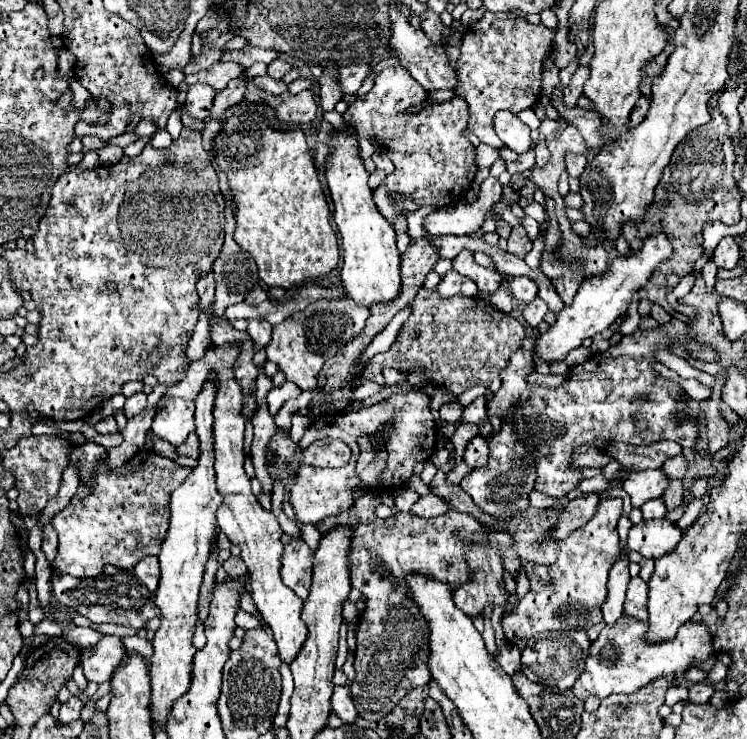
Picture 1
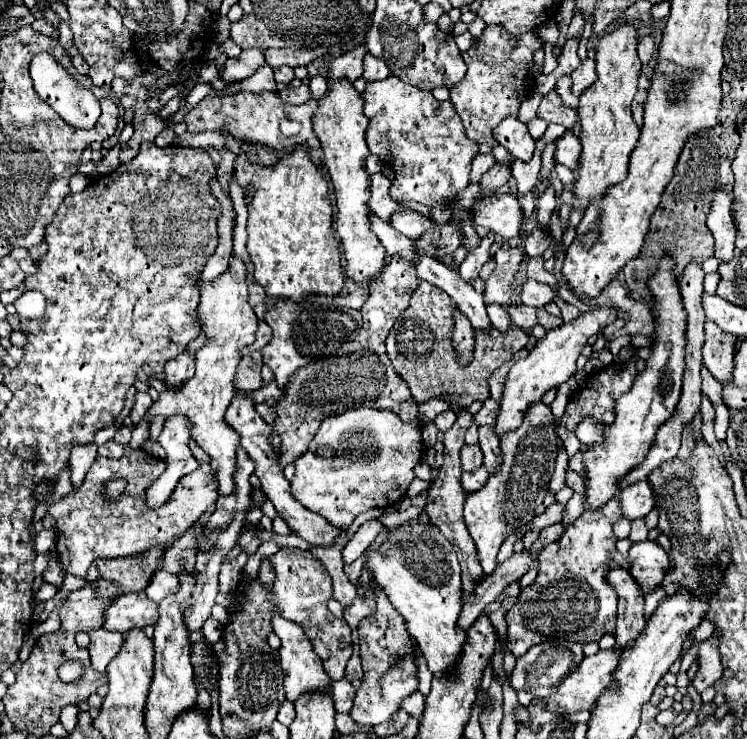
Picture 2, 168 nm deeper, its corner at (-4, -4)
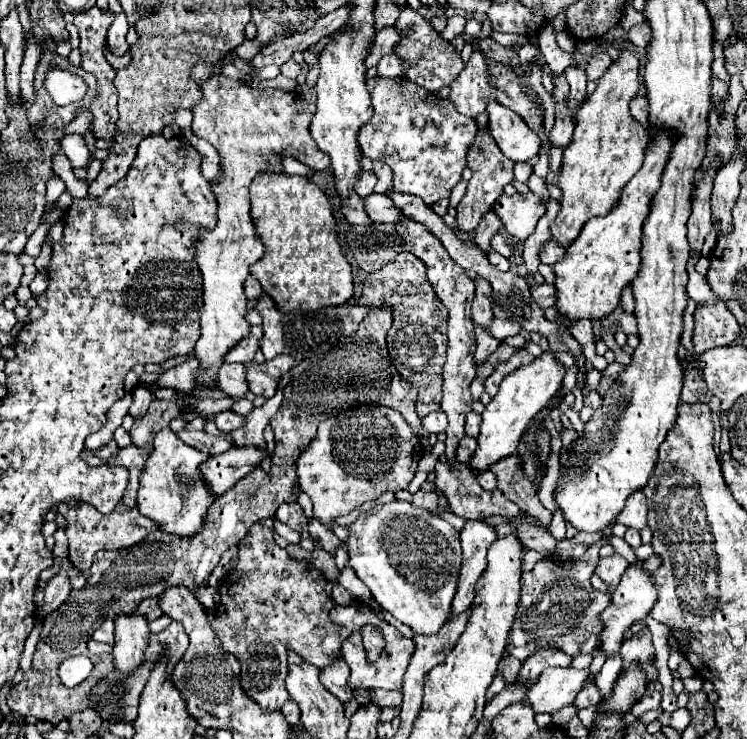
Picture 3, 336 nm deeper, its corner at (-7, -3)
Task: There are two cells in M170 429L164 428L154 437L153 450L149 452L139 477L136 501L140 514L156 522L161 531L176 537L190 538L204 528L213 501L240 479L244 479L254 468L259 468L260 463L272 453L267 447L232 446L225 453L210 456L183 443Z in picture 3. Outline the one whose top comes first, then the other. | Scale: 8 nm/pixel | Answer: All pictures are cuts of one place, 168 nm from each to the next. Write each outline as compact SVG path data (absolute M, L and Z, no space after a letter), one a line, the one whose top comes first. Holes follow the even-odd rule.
M164 428L154 437L153 450L149 452L139 477L136 501L140 514L156 522L161 531L176 537L190 538L204 528L209 506L217 498L205 485L200 471L200 465L210 455L183 443L170 429Z
M232 446L225 453L210 456L204 461L200 465L201 476L213 496L218 498L254 468L259 468L260 463L270 454L267 447Z

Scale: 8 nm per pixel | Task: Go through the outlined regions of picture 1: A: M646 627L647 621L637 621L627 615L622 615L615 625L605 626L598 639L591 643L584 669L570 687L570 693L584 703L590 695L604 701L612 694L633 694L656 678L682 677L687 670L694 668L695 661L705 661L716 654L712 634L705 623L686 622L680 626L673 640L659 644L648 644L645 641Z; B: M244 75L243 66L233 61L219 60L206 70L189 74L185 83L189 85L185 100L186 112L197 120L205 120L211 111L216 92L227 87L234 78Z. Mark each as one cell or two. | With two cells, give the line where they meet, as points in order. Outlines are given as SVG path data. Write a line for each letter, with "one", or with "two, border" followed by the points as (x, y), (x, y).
A: one
B: two, border (189, 86), (200, 82), (210, 85), (216, 91)

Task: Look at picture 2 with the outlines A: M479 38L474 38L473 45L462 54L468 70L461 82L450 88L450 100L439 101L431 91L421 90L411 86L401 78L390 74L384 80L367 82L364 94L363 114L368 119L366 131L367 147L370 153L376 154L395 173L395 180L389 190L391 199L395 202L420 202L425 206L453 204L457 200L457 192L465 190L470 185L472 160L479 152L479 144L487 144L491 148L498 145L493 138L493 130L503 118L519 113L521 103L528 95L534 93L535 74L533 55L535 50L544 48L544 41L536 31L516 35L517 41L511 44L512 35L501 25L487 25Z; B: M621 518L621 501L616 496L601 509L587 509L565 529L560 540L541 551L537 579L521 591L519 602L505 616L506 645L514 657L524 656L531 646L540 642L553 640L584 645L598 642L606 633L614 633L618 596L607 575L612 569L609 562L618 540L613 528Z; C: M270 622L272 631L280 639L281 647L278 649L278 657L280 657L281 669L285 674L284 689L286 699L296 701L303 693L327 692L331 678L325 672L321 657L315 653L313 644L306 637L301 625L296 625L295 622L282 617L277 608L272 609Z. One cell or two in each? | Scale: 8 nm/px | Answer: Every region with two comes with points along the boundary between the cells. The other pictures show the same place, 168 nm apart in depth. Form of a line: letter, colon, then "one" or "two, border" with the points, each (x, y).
A: two, border (450, 100), (462, 122), (465, 133), (478, 144)
B: one
C: one

